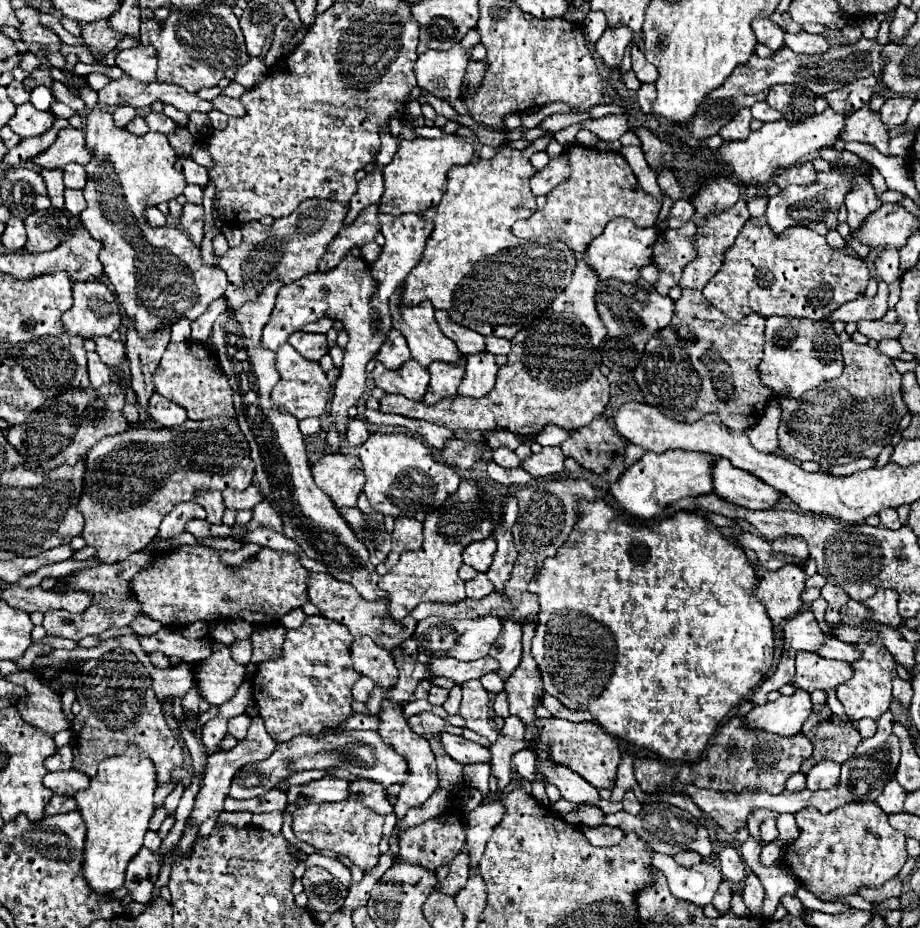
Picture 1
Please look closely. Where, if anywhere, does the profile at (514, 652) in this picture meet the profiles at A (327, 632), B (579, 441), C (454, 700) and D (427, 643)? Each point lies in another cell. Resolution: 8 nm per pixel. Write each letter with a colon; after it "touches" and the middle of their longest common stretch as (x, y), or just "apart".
A: apart
B: apart
C: apart
D: touches (496, 636)

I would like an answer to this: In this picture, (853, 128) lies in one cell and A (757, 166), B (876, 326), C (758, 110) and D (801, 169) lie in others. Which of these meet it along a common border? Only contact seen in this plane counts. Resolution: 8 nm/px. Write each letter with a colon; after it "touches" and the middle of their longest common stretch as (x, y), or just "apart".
A: touches (843, 126)
B: apart
C: apart
D: apart

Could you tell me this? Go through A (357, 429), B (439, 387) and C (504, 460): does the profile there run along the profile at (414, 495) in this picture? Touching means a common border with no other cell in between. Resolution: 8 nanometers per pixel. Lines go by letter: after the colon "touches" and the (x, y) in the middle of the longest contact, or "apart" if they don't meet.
A: touches (363, 442)
B: apart
C: apart

